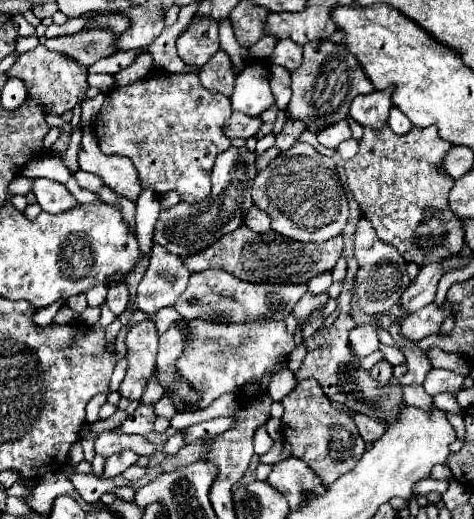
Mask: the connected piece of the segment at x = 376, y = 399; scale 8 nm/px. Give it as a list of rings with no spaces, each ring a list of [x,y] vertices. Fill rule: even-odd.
[[[351,257],[347,263],[347,277],[345,277],[341,293],[337,297],[339,315],[329,327],[315,331],[305,341],[307,355],[305,355],[299,371],[295,373],[295,379],[297,379],[297,383],[303,379],[317,379],[323,393],[331,401],[343,405],[349,411],[363,413],[363,415],[369,415],[369,417],[373,417],[385,425],[391,425],[399,419],[399,413],[405,407],[403,393],[401,391],[381,391],[381,385],[371,377],[371,373],[361,369],[361,365],[359,365],[361,359],[357,355],[353,355],[353,349],[349,345],[349,331],[357,325],[355,319],[351,317],[351,297],[353,297],[355,273],[357,273],[357,261],[355,261],[355,257]]]

